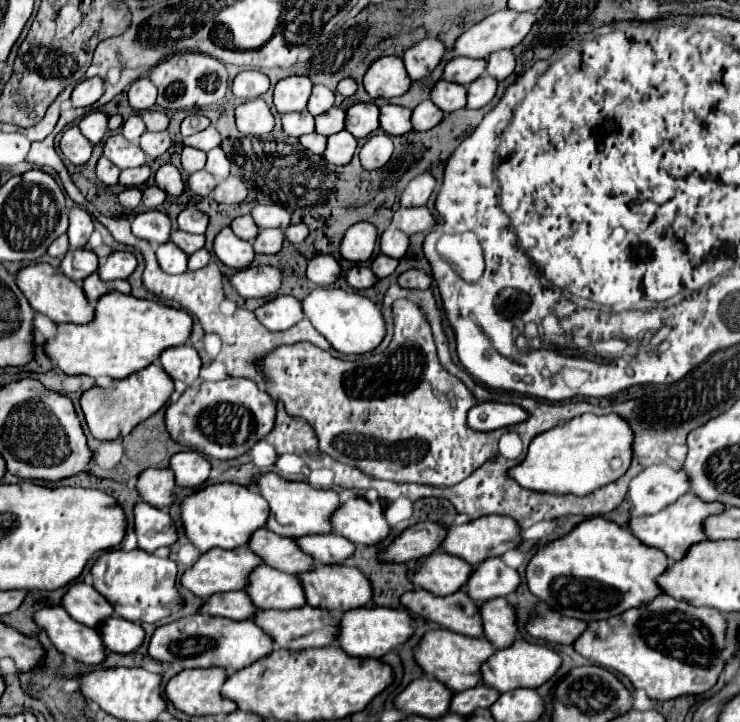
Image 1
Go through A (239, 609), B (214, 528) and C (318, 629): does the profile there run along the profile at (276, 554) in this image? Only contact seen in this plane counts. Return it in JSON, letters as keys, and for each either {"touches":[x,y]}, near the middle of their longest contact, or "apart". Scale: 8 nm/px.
{"A":"apart","B":{"touches":[253,532]},"C":"apart"}

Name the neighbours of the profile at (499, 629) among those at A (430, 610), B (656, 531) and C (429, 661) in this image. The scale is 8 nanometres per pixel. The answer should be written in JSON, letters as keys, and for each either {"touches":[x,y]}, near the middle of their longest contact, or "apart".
{"A":{"touches":[480,619]},"B":"apart","C":{"touches":[489,641]}}

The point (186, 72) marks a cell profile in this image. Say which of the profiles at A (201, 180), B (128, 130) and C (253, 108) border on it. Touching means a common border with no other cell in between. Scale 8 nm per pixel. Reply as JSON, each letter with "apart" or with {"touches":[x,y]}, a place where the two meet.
{"A":"apart","B":"apart","C":"apart"}

